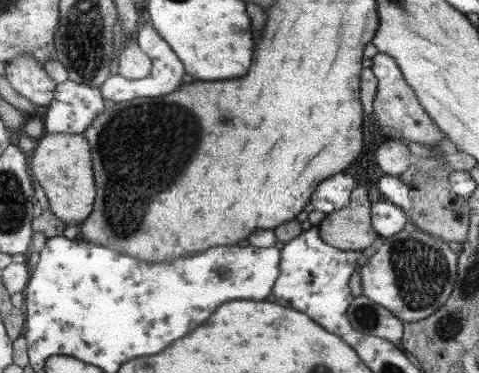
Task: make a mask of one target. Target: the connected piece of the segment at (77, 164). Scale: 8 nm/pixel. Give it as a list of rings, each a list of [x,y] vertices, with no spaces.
[[[46,133],[35,142],[32,176],[46,193],[50,209],[67,225],[81,223],[93,211],[95,201],[94,159],[90,141],[77,133]]]

